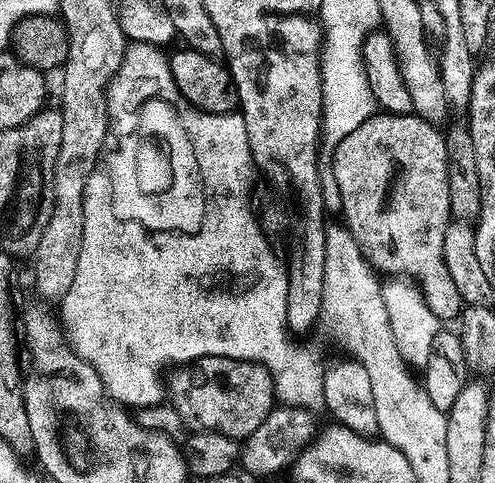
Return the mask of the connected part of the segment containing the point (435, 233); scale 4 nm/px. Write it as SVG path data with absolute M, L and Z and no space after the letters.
M382 110L378 111L370 116L367 122L363 122L363 126L358 126L354 132L347 134L347 138L343 138L343 142L339 142L339 146L333 151L333 169L335 170L335 182L339 182L340 215L345 216L344 227L348 228L350 234L355 238L369 267L381 274L386 272L384 275L389 278L416 278L425 295L427 306L431 306L431 314L435 314L437 319L442 322L456 321L460 317L463 301L459 290L455 290L455 282L451 282L451 274L447 274L447 268L442 260L442 236L451 219L449 195L447 194L447 146L442 129L416 114L397 115Z

